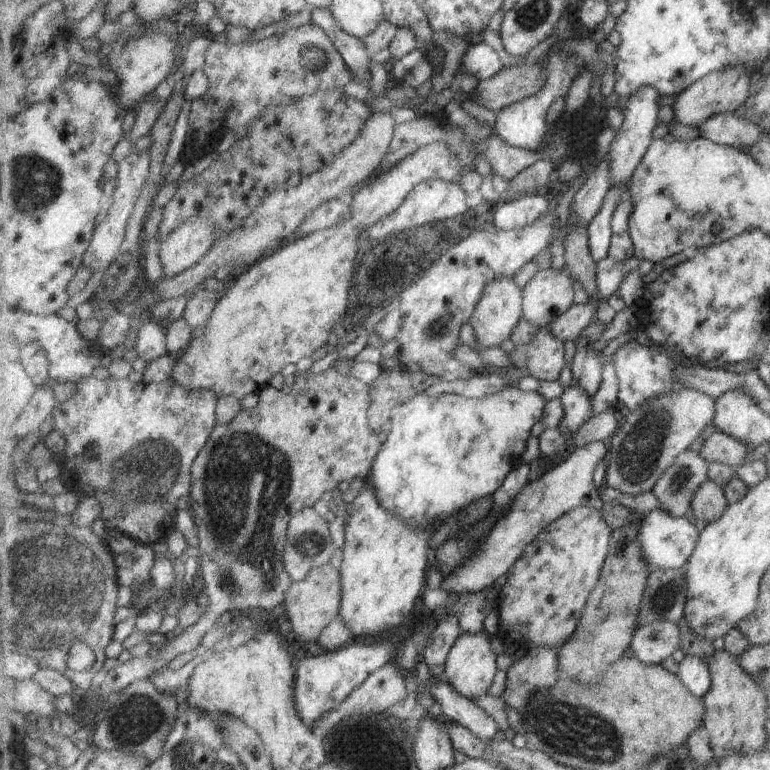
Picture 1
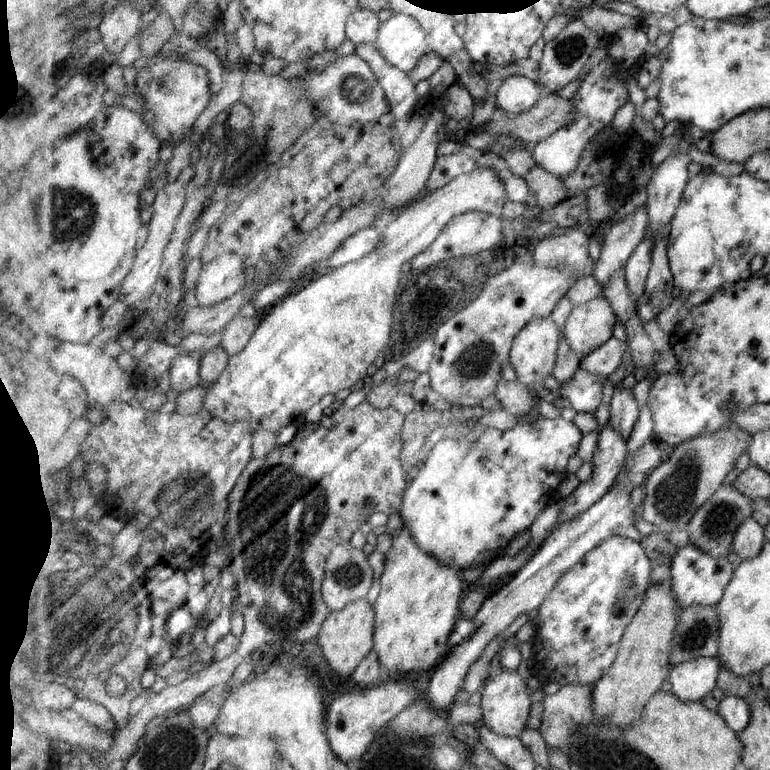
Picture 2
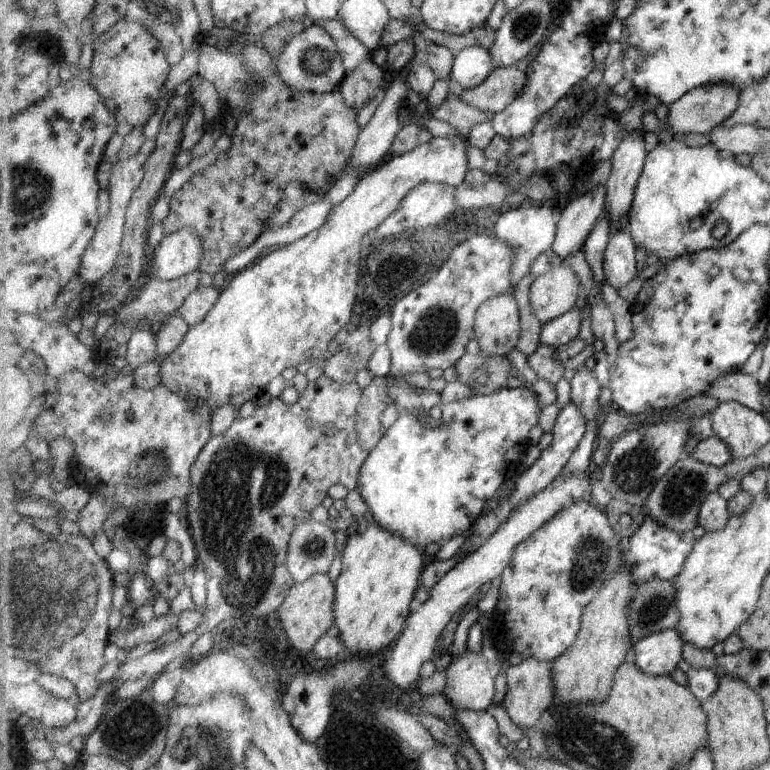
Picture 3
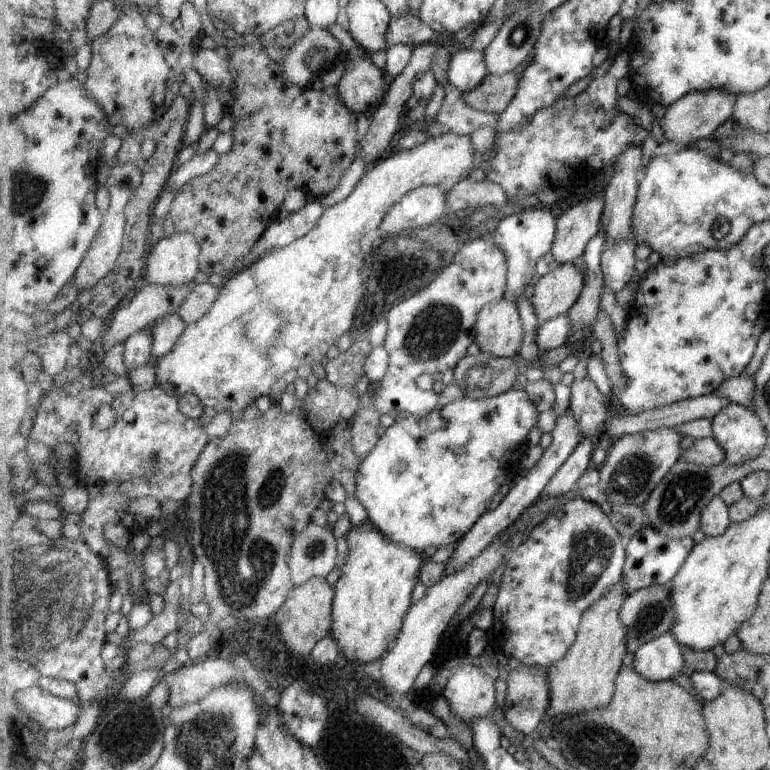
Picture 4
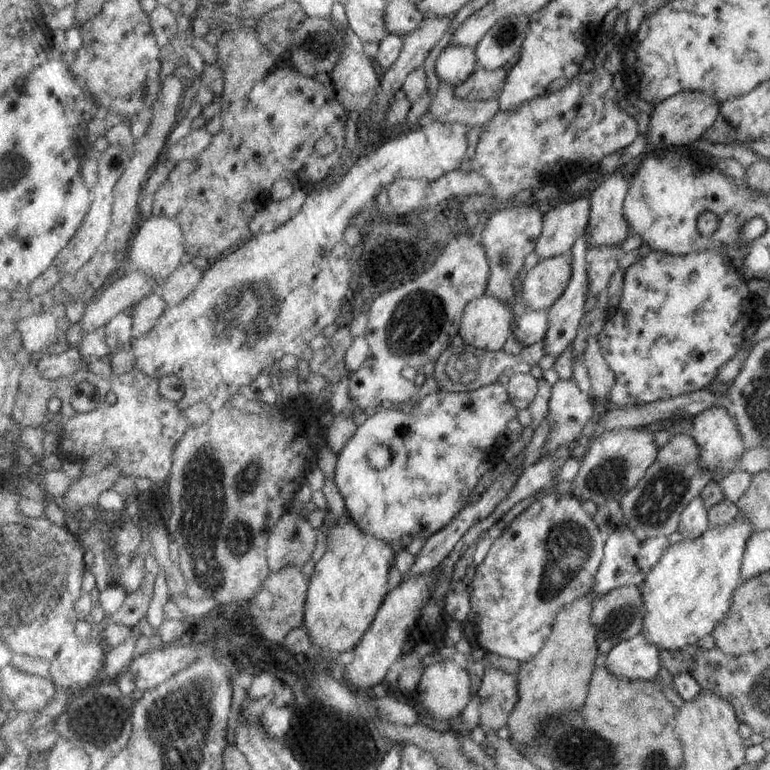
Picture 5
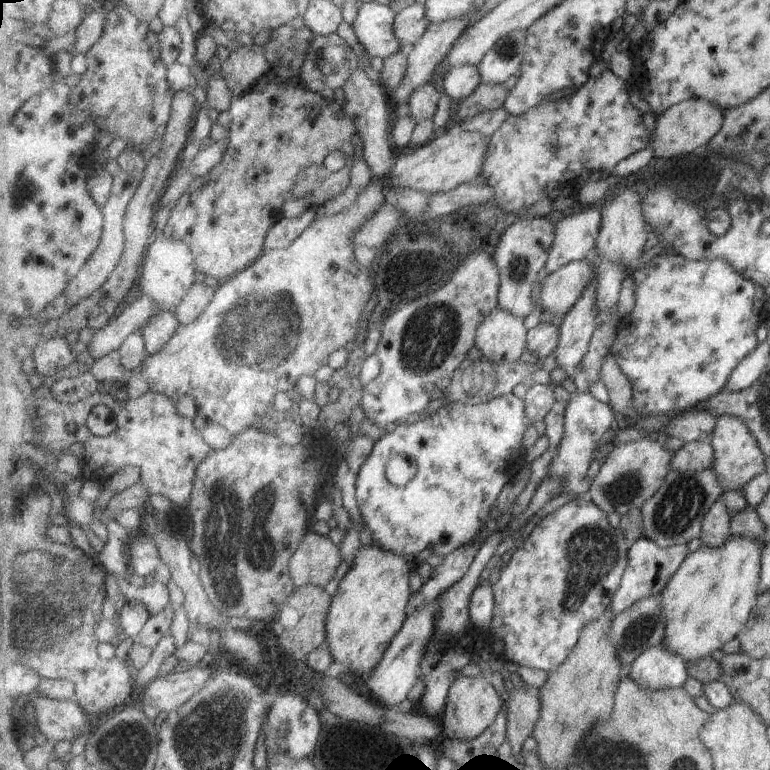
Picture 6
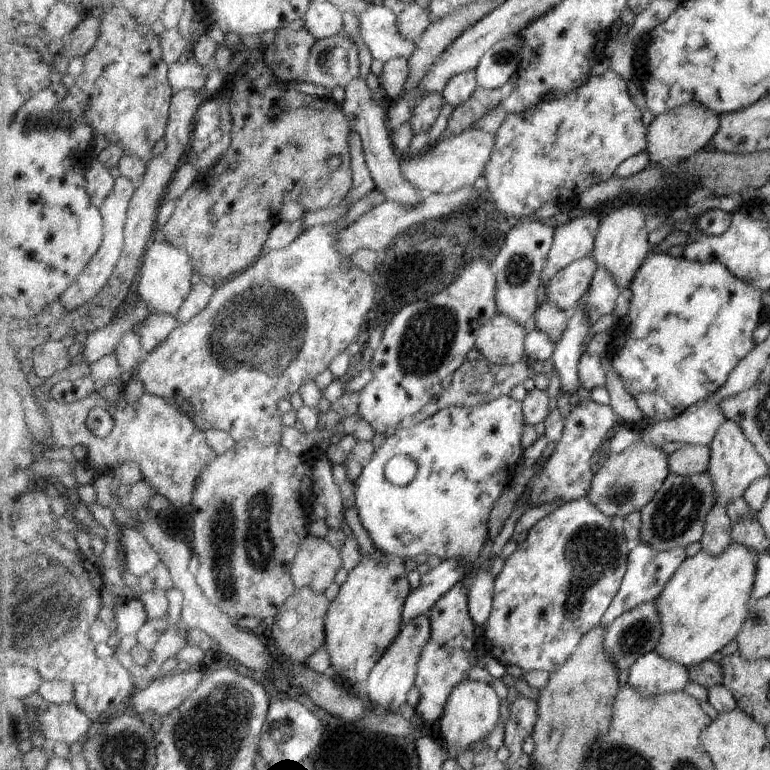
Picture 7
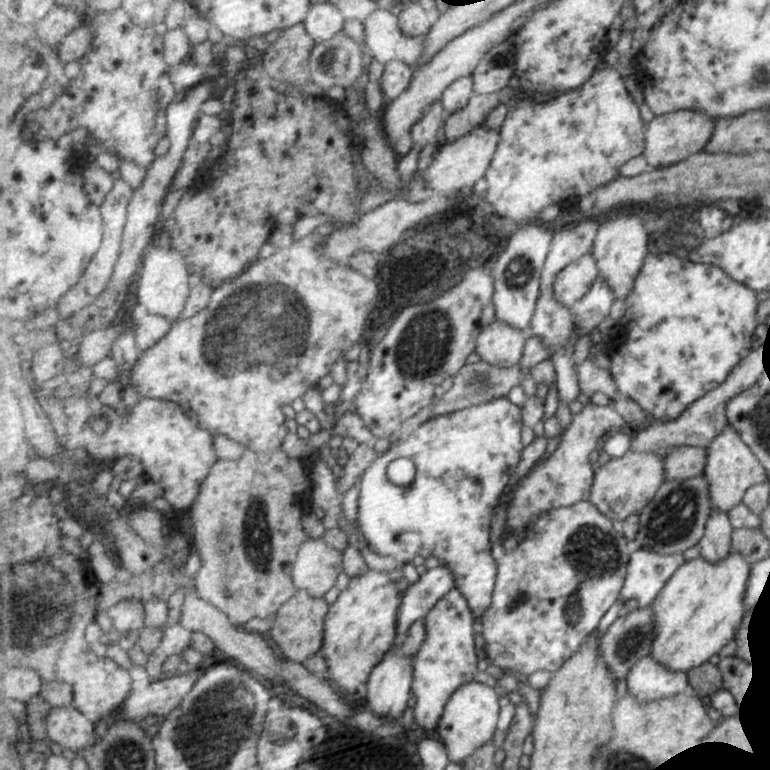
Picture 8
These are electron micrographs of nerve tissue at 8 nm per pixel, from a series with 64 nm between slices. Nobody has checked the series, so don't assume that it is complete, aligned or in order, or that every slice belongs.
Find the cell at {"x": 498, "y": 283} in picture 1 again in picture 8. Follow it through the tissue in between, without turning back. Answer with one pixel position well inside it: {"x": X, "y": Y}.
{"x": 502, "y": 346}

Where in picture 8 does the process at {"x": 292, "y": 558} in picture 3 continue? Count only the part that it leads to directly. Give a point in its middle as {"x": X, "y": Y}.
{"x": 318, "y": 567}

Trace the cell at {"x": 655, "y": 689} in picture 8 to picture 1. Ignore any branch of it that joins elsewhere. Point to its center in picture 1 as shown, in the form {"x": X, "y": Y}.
{"x": 654, "y": 644}

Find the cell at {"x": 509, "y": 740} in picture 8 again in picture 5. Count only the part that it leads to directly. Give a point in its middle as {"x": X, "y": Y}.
{"x": 499, "y": 690}

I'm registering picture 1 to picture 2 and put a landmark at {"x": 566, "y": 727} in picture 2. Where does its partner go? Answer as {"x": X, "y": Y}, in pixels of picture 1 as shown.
{"x": 530, "y": 696}

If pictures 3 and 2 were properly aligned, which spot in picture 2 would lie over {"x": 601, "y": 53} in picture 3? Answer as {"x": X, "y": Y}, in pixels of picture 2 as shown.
{"x": 642, "y": 85}

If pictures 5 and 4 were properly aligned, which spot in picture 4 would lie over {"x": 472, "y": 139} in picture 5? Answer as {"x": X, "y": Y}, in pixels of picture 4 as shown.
{"x": 482, "y": 149}

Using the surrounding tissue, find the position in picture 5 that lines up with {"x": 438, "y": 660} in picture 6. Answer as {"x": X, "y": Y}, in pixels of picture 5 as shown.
{"x": 412, "y": 649}

